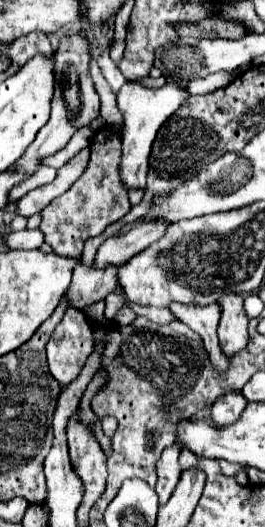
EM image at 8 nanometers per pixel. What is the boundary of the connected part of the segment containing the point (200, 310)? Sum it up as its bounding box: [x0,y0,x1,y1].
[169,303,227,371]

